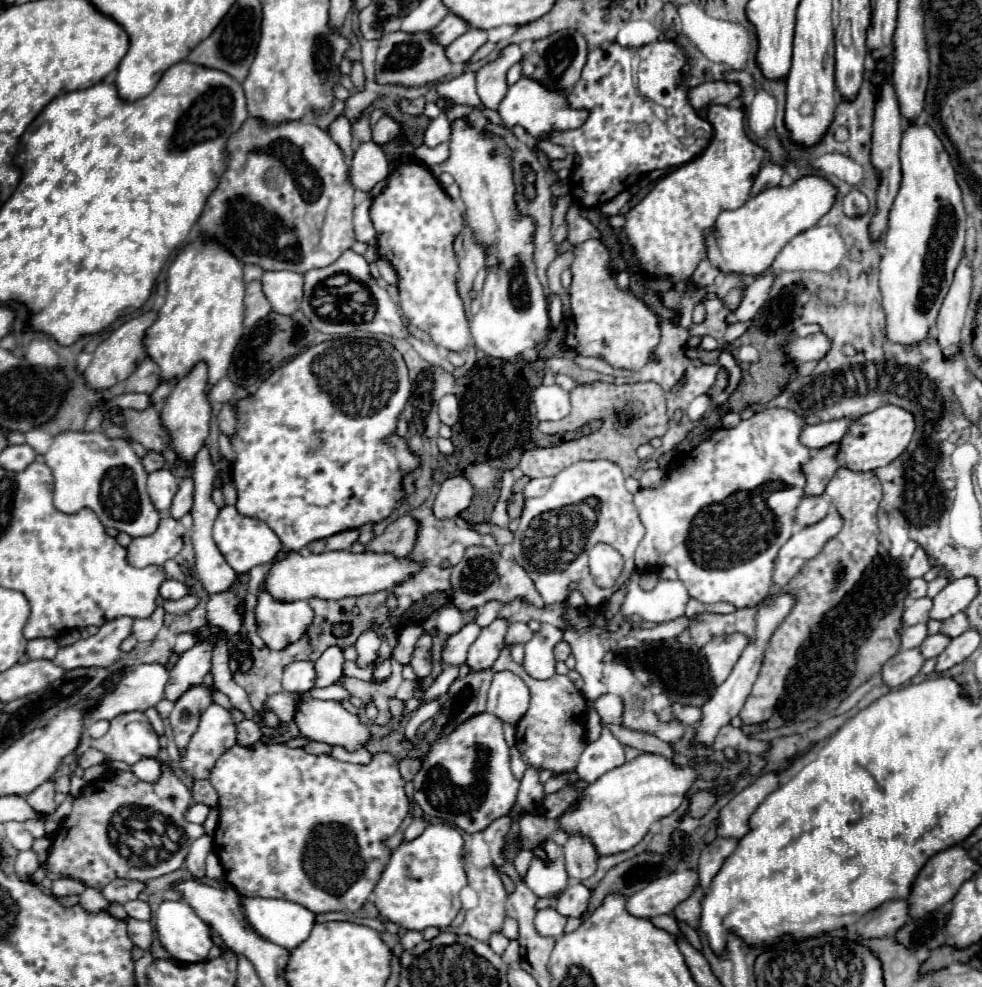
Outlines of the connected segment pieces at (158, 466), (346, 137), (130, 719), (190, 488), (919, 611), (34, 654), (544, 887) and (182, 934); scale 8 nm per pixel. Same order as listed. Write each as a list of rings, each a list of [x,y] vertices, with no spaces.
[[[148,452],[148,456],[142,458],[142,462],[144,462],[144,468],[148,472],[156,472],[156,470],[162,470],[164,468],[166,458],[162,454],[158,454],[158,452]]]
[[[346,116],[338,118],[338,120],[330,126],[328,132],[330,132],[332,140],[334,140],[334,142],[340,146],[340,150],[344,152],[346,160],[352,160],[354,150],[352,150],[352,132],[350,132],[350,122],[348,122],[348,118],[346,118]]]
[[[128,712],[128,714],[120,714],[120,716],[112,718],[110,720],[110,730],[100,740],[96,740],[94,748],[102,750],[108,760],[122,760],[128,766],[132,766],[132,764],[136,764],[144,758],[158,758],[158,752],[160,752],[158,736],[152,730],[144,712]]]
[[[188,476],[180,482],[180,488],[178,488],[172,508],[170,508],[170,514],[176,518],[182,518],[184,514],[188,514],[192,510],[192,496],[194,496],[194,480]]]
[[[932,598],[912,600],[904,612],[904,626],[912,626],[918,622],[928,622],[932,610]]]
[[[36,638],[28,642],[28,658],[30,660],[52,660],[58,652],[58,644],[52,638]]]
[[[544,840],[540,848],[546,852],[546,858],[534,858],[526,872],[526,886],[540,898],[562,892],[568,886],[568,874],[564,864],[562,848],[554,840]]]
[[[168,900],[168,902],[160,904],[160,908],[156,912],[156,930],[158,930],[160,942],[164,944],[164,948],[178,962],[186,962],[186,964],[204,962],[204,960],[208,960],[208,954],[214,946],[214,942],[212,942],[214,930],[184,900]]]

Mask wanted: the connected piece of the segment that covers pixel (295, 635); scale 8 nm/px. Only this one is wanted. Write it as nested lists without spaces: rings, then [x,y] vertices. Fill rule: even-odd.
[[[262,592],[256,604],[258,634],[272,650],[296,642],[312,624],[312,616],[314,612],[306,600],[280,602],[270,592]]]

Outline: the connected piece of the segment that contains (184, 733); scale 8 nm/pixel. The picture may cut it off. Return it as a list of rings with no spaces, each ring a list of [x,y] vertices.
[[[204,684],[192,686],[188,692],[184,692],[180,696],[180,700],[176,702],[172,714],[168,716],[172,732],[174,732],[174,742],[176,742],[176,746],[180,750],[180,756],[186,754],[186,746],[188,746],[192,734],[198,728],[202,712],[210,704],[214,704],[212,692],[214,692],[214,686],[212,688],[204,686]]]

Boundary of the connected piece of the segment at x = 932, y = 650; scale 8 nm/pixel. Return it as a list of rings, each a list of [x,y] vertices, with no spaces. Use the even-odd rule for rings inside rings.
[[[938,632],[934,636],[928,636],[924,642],[922,642],[922,652],[924,652],[924,658],[936,658],[944,652],[944,648],[950,644],[950,636]]]

